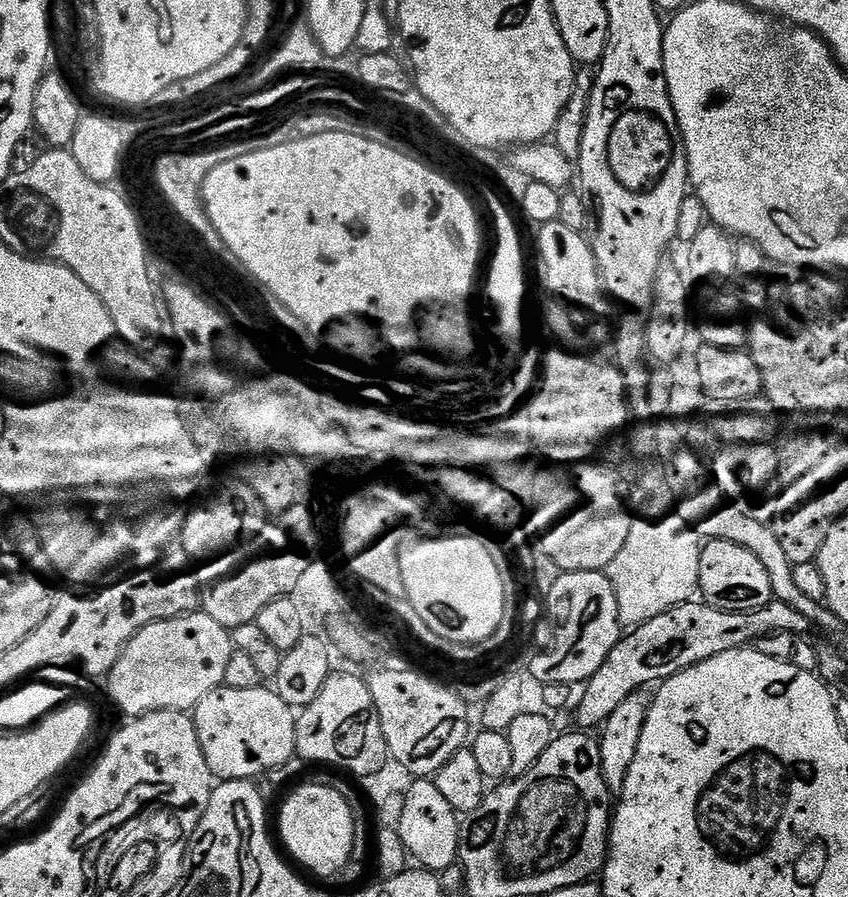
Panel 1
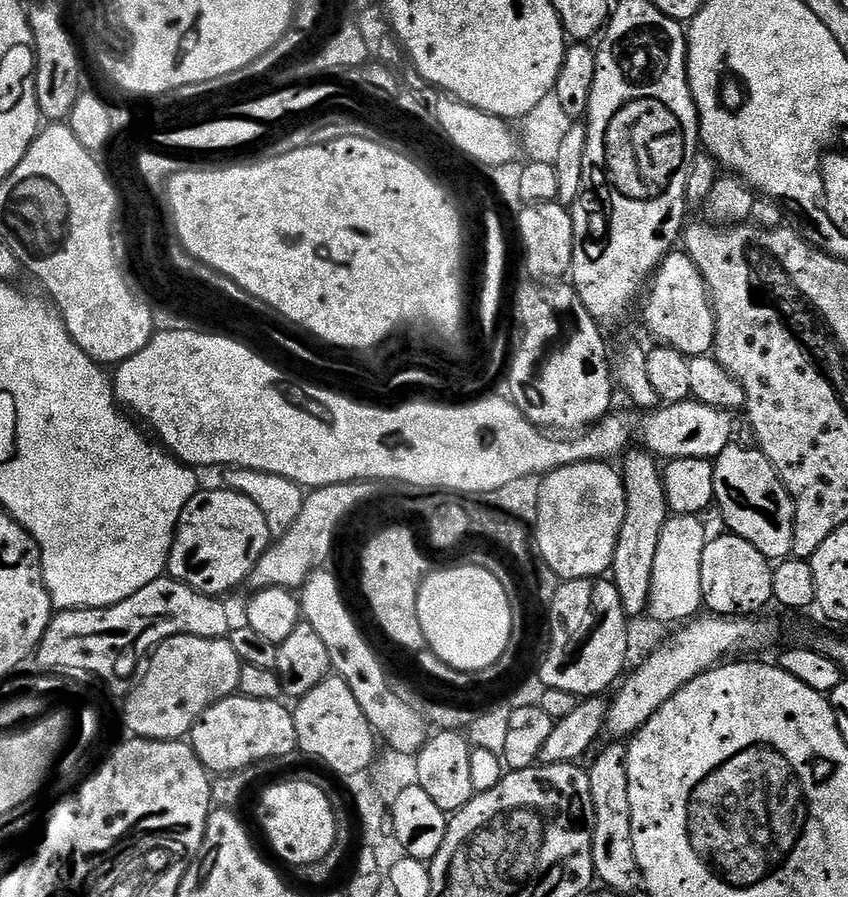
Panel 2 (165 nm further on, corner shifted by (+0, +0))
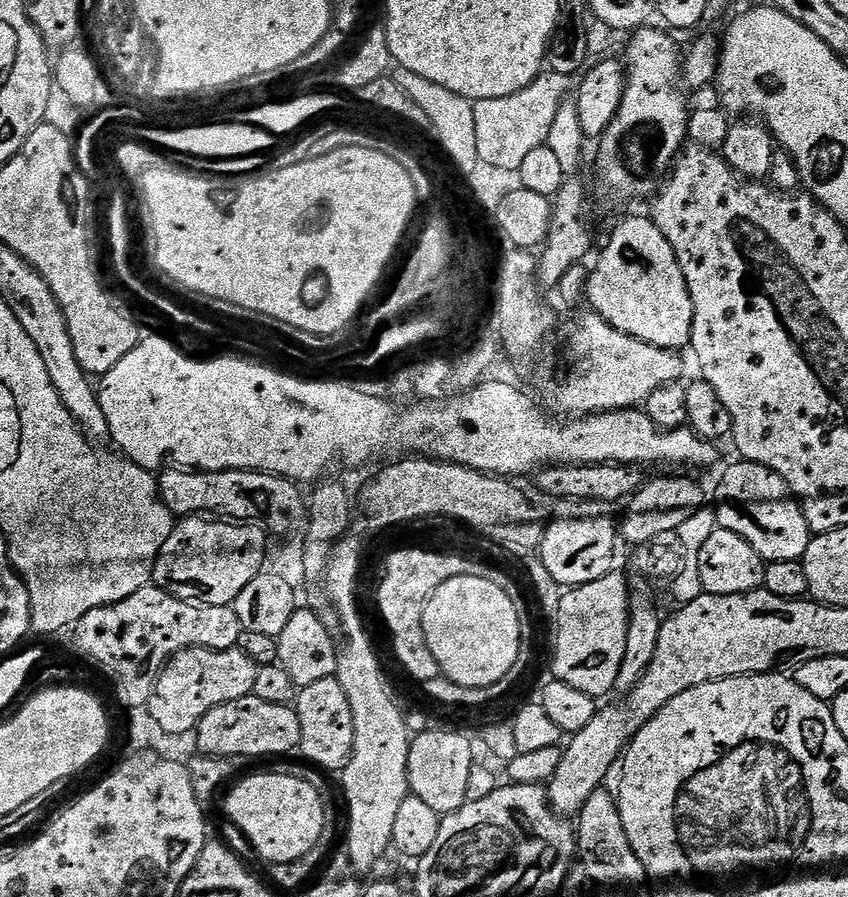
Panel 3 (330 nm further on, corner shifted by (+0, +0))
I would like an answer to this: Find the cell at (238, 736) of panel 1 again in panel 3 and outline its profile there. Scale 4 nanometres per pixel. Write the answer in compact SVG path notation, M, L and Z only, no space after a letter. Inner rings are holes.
M257 696L238 698L222 706L214 706L197 726L198 749L205 756L280 756L300 743L298 718L292 708L262 702Z

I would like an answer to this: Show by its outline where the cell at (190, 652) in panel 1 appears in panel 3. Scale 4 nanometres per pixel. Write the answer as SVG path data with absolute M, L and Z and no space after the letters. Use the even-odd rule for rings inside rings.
M237 647L226 650L187 648L165 664L146 707L166 734L195 732L202 718L206 718L214 706L251 696L254 678L258 678L257 664L246 658L246 654L242 654Z

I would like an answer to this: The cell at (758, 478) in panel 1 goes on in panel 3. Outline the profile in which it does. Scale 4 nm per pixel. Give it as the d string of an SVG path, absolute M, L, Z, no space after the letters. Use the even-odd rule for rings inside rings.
M739 462L732 464L724 472L720 485L716 488L717 525L726 530L734 530L765 562L773 560L803 561L810 533L804 511L800 509L800 501L791 495L784 480L761 464Z

